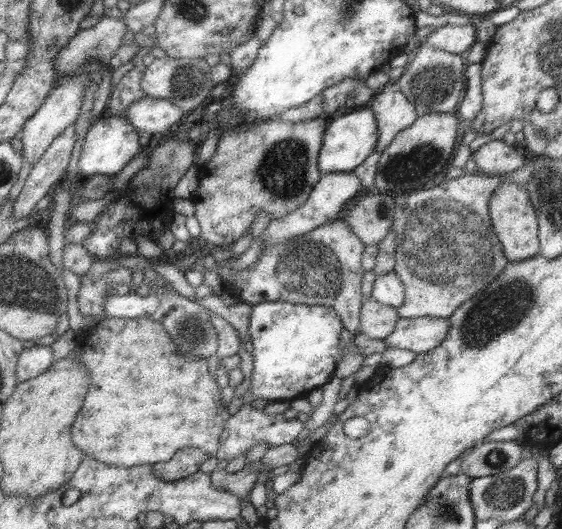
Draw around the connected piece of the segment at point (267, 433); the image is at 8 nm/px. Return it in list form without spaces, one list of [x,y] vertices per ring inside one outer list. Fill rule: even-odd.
[[[243,403],[239,410],[229,416],[225,423],[228,436],[218,446],[214,457],[218,459],[233,460],[246,453],[258,442],[266,442],[268,449],[276,445],[295,443],[298,432],[303,428],[303,423],[296,418],[285,419],[280,414],[267,414],[264,409],[254,409],[251,403]]]

